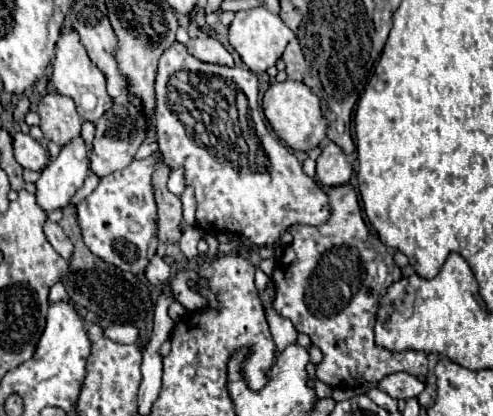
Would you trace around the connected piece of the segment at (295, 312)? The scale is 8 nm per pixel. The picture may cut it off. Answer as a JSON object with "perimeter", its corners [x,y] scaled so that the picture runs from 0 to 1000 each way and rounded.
{"perimeter":[[[712,442],[671,447],[659,457],[671,486],[671,519],[659,538],[647,538],[647,543],[598,538],[586,548],[586,558],[594,563],[590,596],[598,606],[598,630],[590,630],[582,649],[554,654],[558,716],[546,731],[546,740],[566,750],[574,764],[590,769],[598,793],[611,803],[623,803],[631,822],[651,841],[655,865],[639,880],[639,904],[671,933],[724,938],[740,918],[773,918],[785,899],[801,899],[801,894],[826,894],[862,918],[866,851],[858,846],[797,851],[781,837],[761,832],[757,822],[757,779],[761,779],[761,750],[765,750],[769,721],[793,683],[815,668],[813,647],[809,644],[807,659],[807,642],[797,630],[801,601],[773,587],[769,572],[753,572],[753,558],[744,553],[732,524],[724,466]]]}

